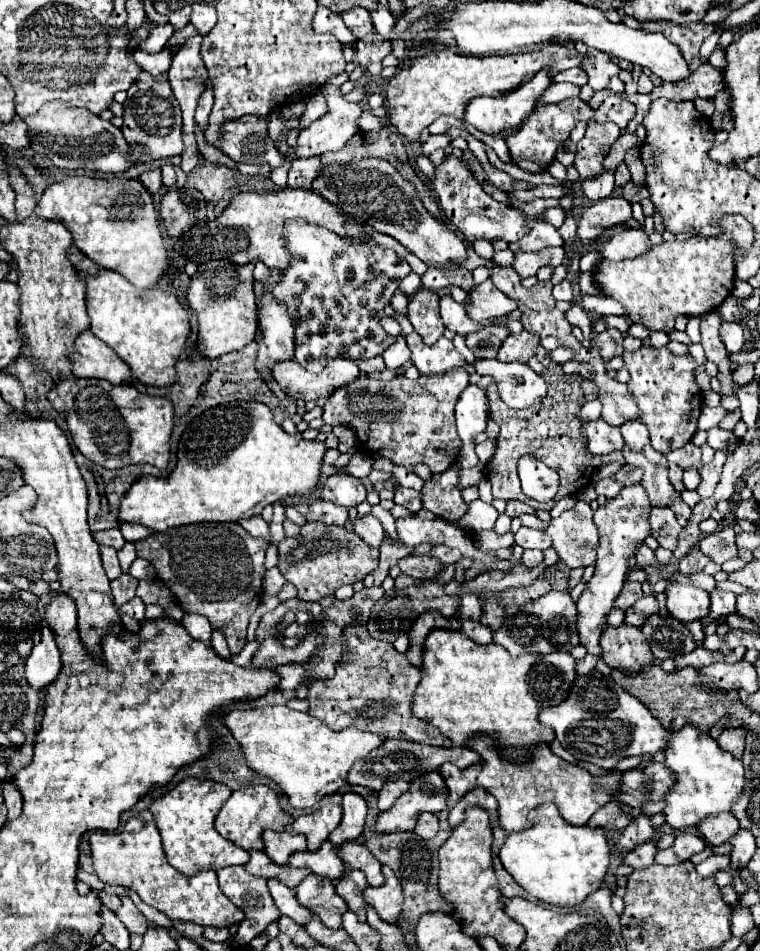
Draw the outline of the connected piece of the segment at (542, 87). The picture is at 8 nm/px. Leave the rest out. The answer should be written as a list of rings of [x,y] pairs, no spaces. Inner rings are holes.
[[[542,69],[542,71],[538,71],[528,83],[520,85],[518,89],[514,89],[514,91],[502,95],[502,97],[476,97],[476,99],[470,101],[470,105],[468,105],[468,109],[466,109],[464,121],[470,123],[470,125],[474,125],[478,131],[482,131],[482,133],[486,133],[486,135],[496,135],[496,133],[500,133],[500,131],[506,129],[506,127],[516,127],[526,115],[532,113],[538,97],[542,97],[544,91],[546,91],[552,83],[554,83],[554,81],[552,81],[552,77],[550,77],[550,69]]]

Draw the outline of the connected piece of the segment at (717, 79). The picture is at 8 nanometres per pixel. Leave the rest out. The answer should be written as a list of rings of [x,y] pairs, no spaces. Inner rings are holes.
[[[704,63],[698,71],[694,71],[684,83],[672,85],[670,82],[663,82],[662,85],[654,87],[650,94],[632,95],[632,101],[636,105],[636,115],[626,127],[626,132],[634,133],[646,117],[651,103],[660,97],[671,101],[694,101],[696,97],[712,99],[720,89],[724,87],[722,71],[714,69],[710,63]],[[640,97],[645,97],[644,101]]]

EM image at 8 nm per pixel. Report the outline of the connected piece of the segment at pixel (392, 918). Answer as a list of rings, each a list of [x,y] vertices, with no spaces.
[[[382,867],[382,873],[386,877],[386,885],[382,887],[368,887],[364,891],[364,899],[370,907],[376,909],[376,913],[388,921],[388,923],[396,923],[402,911],[402,901],[404,901],[404,893],[402,893],[402,885],[400,881],[394,877],[390,867]]]

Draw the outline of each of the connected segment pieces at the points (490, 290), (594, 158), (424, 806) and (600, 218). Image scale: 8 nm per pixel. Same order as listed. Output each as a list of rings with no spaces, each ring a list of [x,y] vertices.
[[[488,279],[468,293],[468,303],[464,307],[470,319],[484,323],[494,317],[512,313],[516,309],[516,303],[510,301],[510,297],[506,297],[502,291],[498,291]]]
[[[596,121],[588,123],[586,135],[576,143],[576,159],[574,167],[580,173],[580,179],[592,179],[602,173],[602,149],[612,145],[620,136],[620,128],[614,123],[600,124]]]
[[[426,773],[414,783],[410,789],[398,797],[392,809],[378,815],[374,823],[374,833],[396,833],[396,831],[412,831],[416,825],[416,817],[422,811],[440,813],[446,809],[448,791],[440,773]]]
[[[612,195],[608,199],[596,201],[588,207],[578,221],[578,239],[582,245],[594,245],[600,231],[624,225],[632,219],[632,207],[622,195]]]

